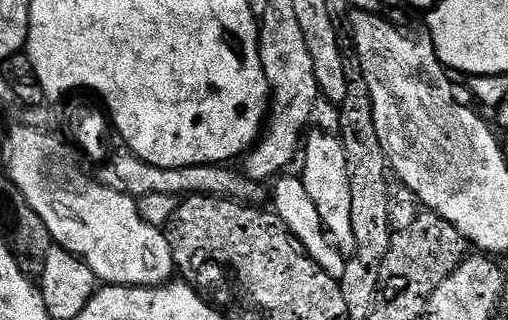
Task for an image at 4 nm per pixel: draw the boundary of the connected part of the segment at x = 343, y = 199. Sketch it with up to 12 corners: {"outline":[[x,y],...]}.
{"outline":[[338,135],[306,137],[301,179],[335,249],[355,249],[353,194]]}

